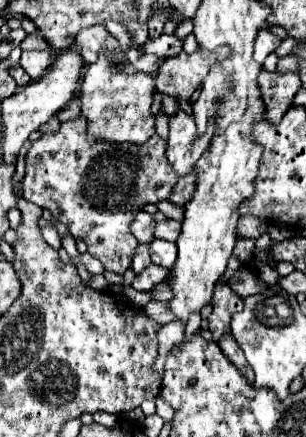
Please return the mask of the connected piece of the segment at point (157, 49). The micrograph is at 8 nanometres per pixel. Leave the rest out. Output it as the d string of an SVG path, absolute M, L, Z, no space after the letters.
M160 34L156 40L148 40L140 52L152 52L158 58L176 56L182 50L182 42L176 34Z

